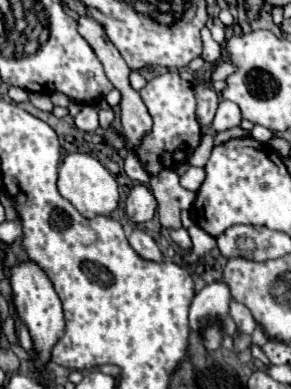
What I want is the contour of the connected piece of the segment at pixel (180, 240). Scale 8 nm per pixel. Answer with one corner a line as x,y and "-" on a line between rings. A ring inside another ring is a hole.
184,228
172,230
172,232
170,232
170,236
172,236
172,240
174,240
174,244
176,244
176,246
180,246
182,250
190,250
190,236
188,236
188,232
186,232

